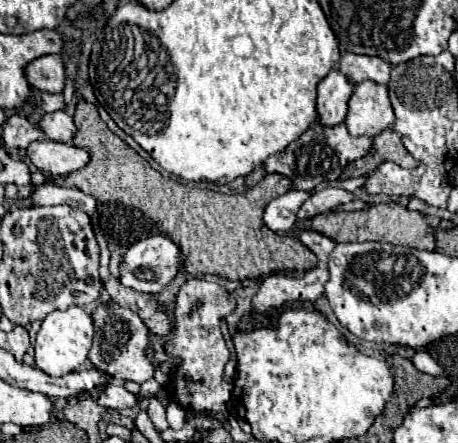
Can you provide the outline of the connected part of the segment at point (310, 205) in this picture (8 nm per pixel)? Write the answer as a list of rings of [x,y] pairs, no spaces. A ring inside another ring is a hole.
[[[323,189],[315,195],[311,195],[299,209],[297,213],[297,219],[303,221],[303,219],[309,219],[309,217],[315,217],[319,213],[325,213],[325,211],[331,211],[343,203],[349,203],[353,199],[353,195],[349,191],[343,191],[343,189]]]

